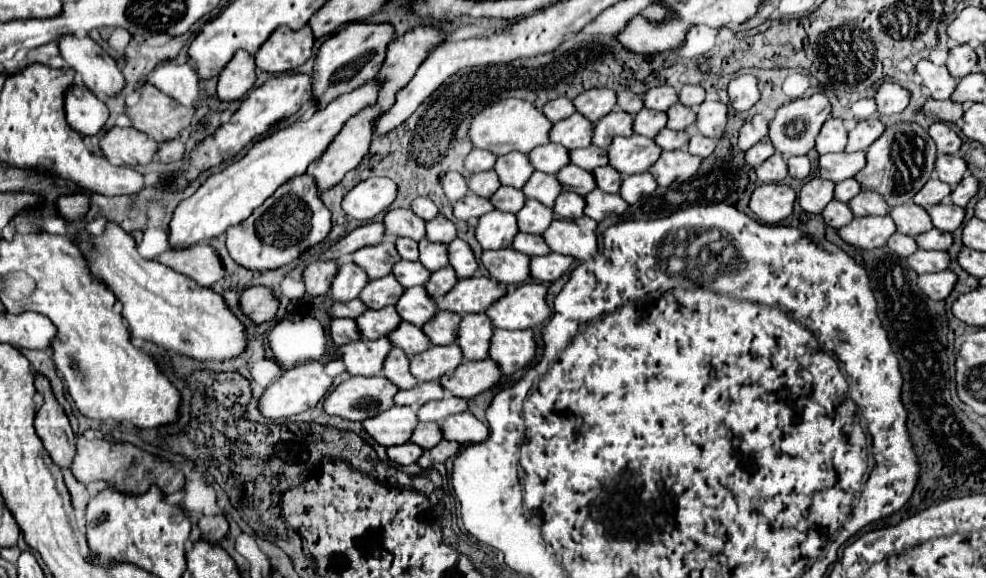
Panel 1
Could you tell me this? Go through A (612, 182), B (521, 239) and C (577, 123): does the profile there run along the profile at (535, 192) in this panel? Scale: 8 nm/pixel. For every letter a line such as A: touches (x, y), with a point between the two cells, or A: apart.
A: apart
B: apart
C: apart

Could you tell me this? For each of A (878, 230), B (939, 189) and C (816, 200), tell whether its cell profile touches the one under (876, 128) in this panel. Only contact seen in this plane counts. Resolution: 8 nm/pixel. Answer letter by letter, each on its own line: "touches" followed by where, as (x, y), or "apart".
A: apart
B: apart
C: apart

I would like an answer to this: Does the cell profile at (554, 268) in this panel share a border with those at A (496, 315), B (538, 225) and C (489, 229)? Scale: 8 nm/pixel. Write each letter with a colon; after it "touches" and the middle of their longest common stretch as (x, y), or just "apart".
A: touches (539, 280)
B: apart
C: apart

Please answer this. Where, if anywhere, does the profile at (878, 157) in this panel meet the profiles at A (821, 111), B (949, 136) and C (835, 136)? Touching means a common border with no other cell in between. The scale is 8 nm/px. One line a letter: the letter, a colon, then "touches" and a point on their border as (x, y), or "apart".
A: apart
B: touches (933, 140)
C: apart

